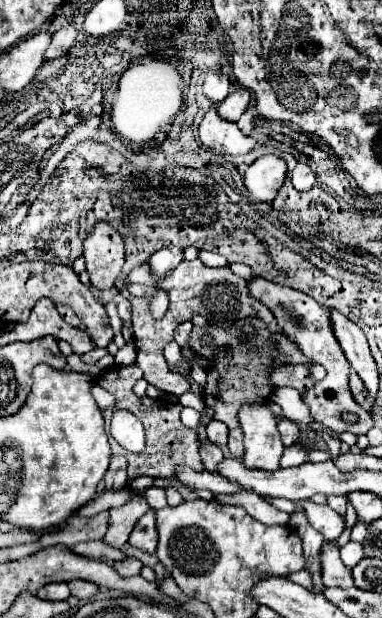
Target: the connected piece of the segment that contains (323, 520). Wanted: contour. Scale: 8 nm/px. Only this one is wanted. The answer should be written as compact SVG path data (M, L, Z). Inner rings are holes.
M309 499L301 501L301 505L303 505L305 513L307 513L309 523L311 523L317 531L321 531L321 533L325 535L325 539L335 541L335 539L341 537L341 533L343 533L345 527L347 527L343 515L335 513L329 505L315 505L315 503L311 503Z

